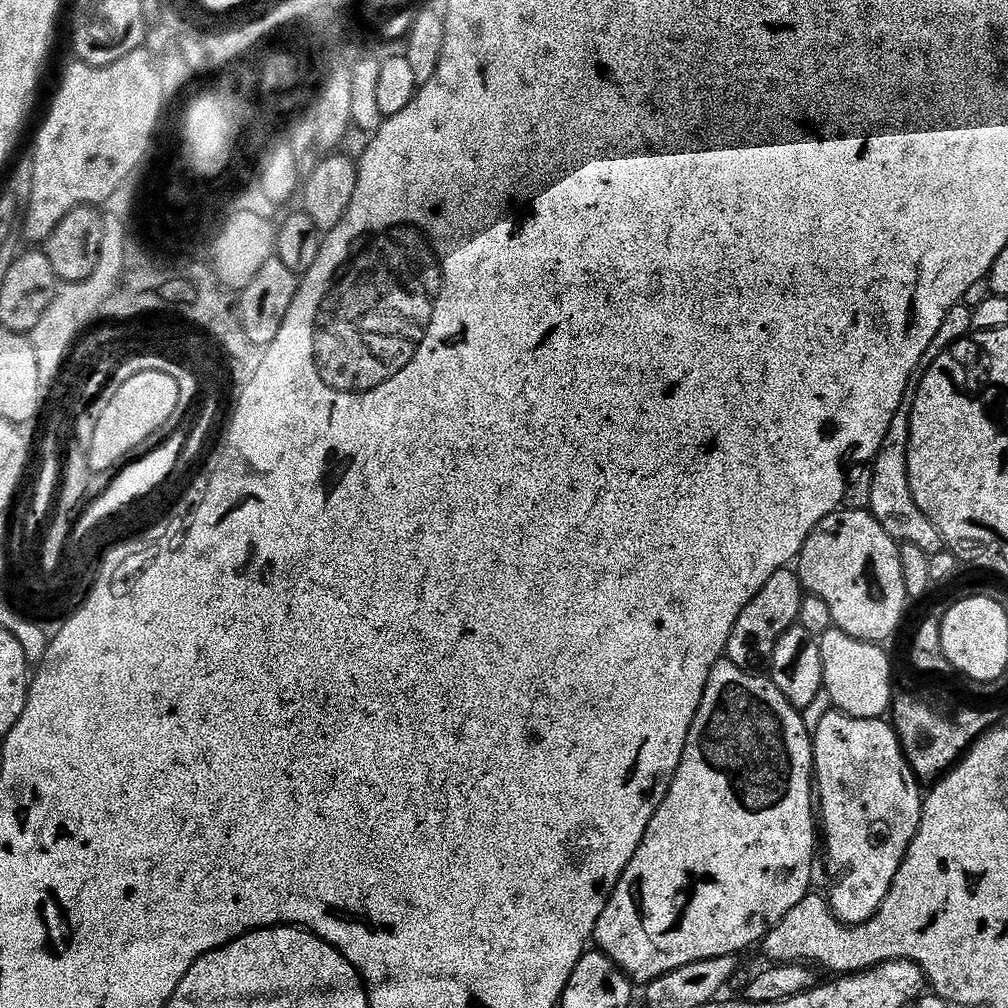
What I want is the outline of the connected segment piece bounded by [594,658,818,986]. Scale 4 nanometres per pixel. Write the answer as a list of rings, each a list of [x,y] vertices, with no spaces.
[[[726,658],[719,660],[712,668],[712,676],[708,679],[704,697],[698,706],[698,714],[692,723],[676,777],[668,786],[662,806],[658,806],[654,818],[650,818],[650,826],[646,826],[646,834],[634,858],[630,858],[630,866],[626,866],[614,894],[606,902],[606,910],[602,910],[602,918],[598,918],[596,923],[595,947],[605,952],[628,975],[628,979],[637,985],[647,986],[652,980],[694,962],[736,956],[746,951],[751,944],[759,945],[768,931],[782,922],[786,914],[790,914],[790,910],[794,910],[794,906],[798,906],[798,902],[802,902],[802,898],[810,894],[811,888],[808,887],[812,884],[816,840],[818,844],[818,820],[814,815],[813,733],[809,725],[808,728],[804,725],[804,720],[800,717],[803,716],[801,709],[790,706],[790,702],[786,702],[786,694],[782,694],[782,690],[778,690],[778,686],[774,686],[767,675],[760,675],[764,674],[734,666],[734,662]]]

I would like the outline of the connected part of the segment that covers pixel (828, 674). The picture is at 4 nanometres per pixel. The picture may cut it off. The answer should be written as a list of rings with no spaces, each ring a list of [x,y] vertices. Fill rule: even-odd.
[[[829,627],[829,632],[819,633],[824,671],[824,692],[832,699],[831,707],[847,716],[863,720],[881,719],[891,709],[892,660],[876,642],[859,640],[843,632],[841,628]]]

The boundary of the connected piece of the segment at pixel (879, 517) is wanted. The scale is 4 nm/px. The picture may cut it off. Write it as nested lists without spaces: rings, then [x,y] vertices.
[[[964,303],[954,306],[946,318],[942,318],[942,326],[938,334],[934,334],[934,342],[930,342],[930,347],[926,349],[926,354],[922,354],[922,362],[910,374],[910,382],[906,386],[906,394],[902,394],[902,406],[898,406],[898,414],[894,414],[894,422],[890,422],[890,430],[886,430],[886,442],[878,450],[876,459],[871,461],[872,473],[874,474],[874,486],[870,489],[870,511],[872,516],[890,534],[890,538],[897,544],[909,544],[918,546],[922,554],[927,556],[938,555],[945,551],[946,545],[938,526],[918,510],[918,502],[914,502],[914,494],[910,494],[910,478],[908,477],[908,447],[910,446],[910,418],[914,410],[914,398],[918,398],[918,386],[922,386],[922,378],[934,362],[948,348],[953,348],[959,340],[964,339],[973,331],[972,311]]]

